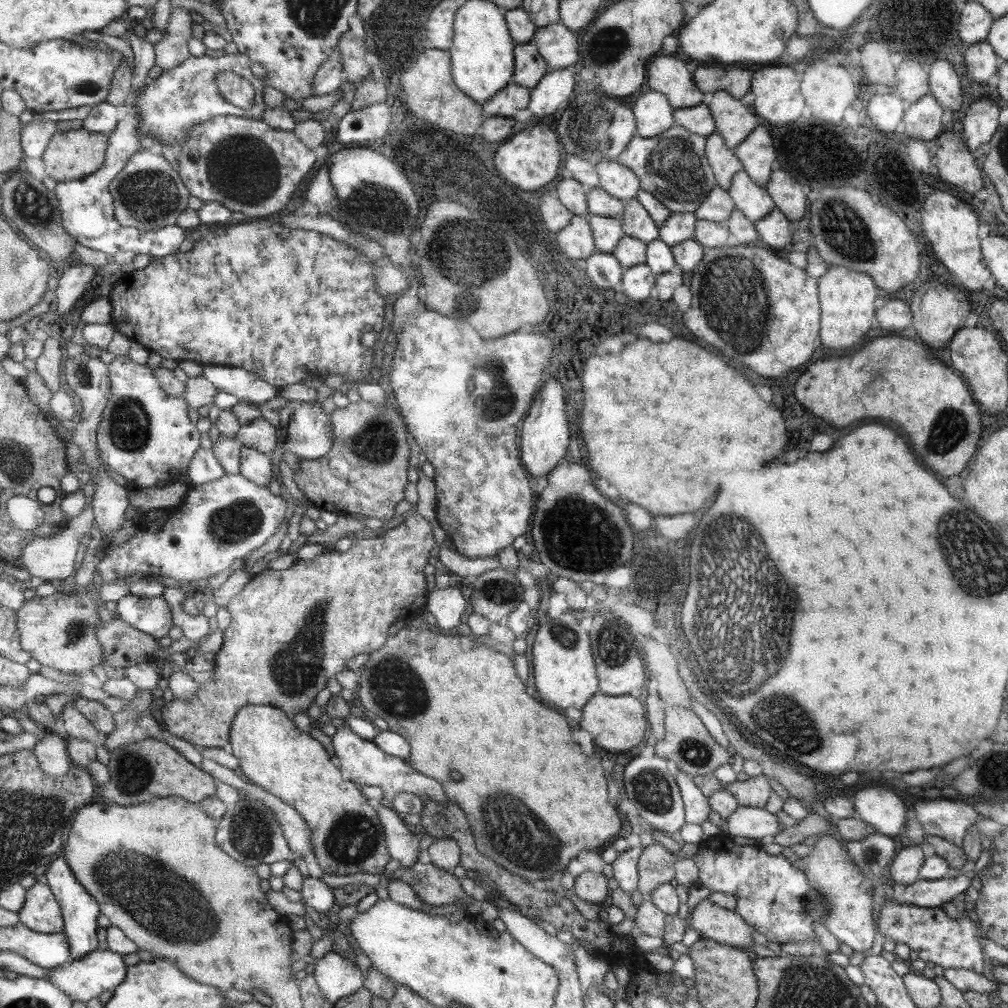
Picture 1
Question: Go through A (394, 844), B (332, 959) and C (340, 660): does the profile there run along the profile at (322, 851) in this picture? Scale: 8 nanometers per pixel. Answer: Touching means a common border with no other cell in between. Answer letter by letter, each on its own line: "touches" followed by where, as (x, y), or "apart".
A: touches (382, 829)
B: apart
C: touches (255, 704)

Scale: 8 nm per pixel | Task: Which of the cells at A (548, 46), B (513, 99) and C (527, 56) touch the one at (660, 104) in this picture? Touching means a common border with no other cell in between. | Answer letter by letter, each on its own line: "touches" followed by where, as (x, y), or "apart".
A: apart
B: apart
C: apart

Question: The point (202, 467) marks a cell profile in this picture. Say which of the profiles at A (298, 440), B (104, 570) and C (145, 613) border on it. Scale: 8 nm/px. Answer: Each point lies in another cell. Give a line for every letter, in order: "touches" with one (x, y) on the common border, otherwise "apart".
A: apart
B: touches (210, 481)
C: apart

